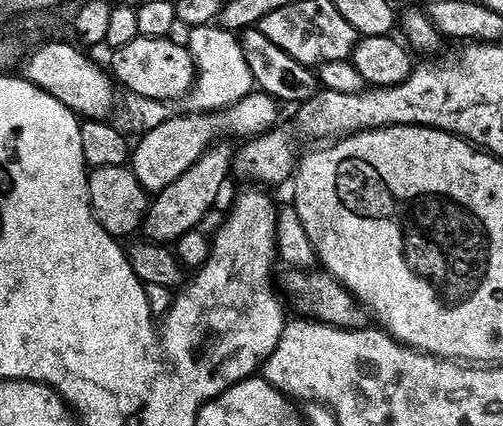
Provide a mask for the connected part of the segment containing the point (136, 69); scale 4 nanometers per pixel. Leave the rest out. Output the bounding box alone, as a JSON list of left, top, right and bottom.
[110,38,198,104]

